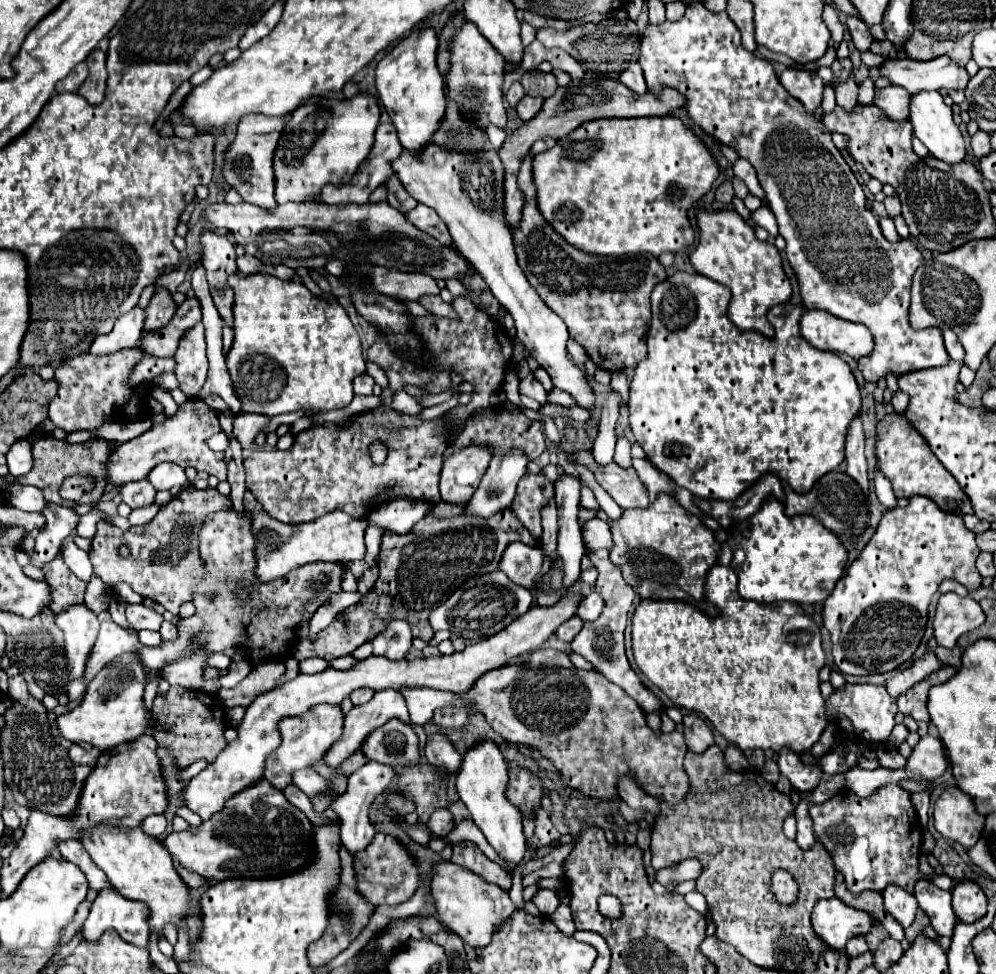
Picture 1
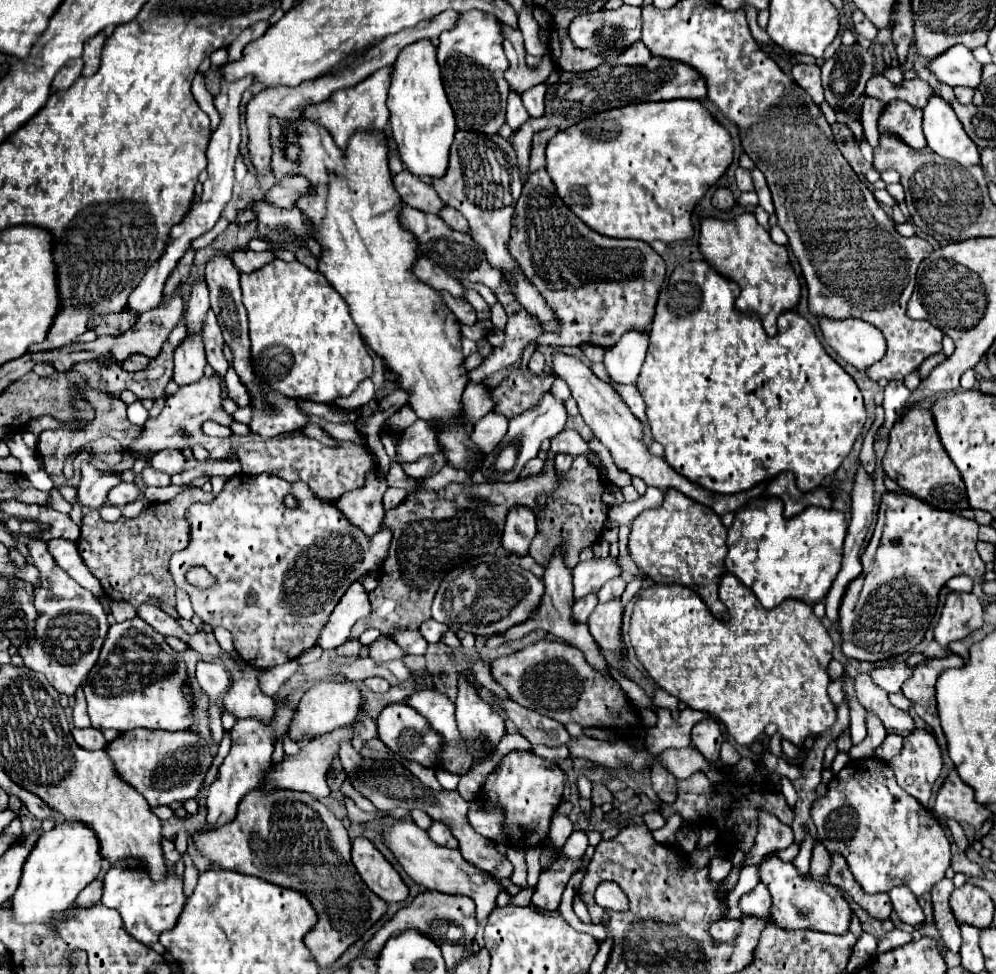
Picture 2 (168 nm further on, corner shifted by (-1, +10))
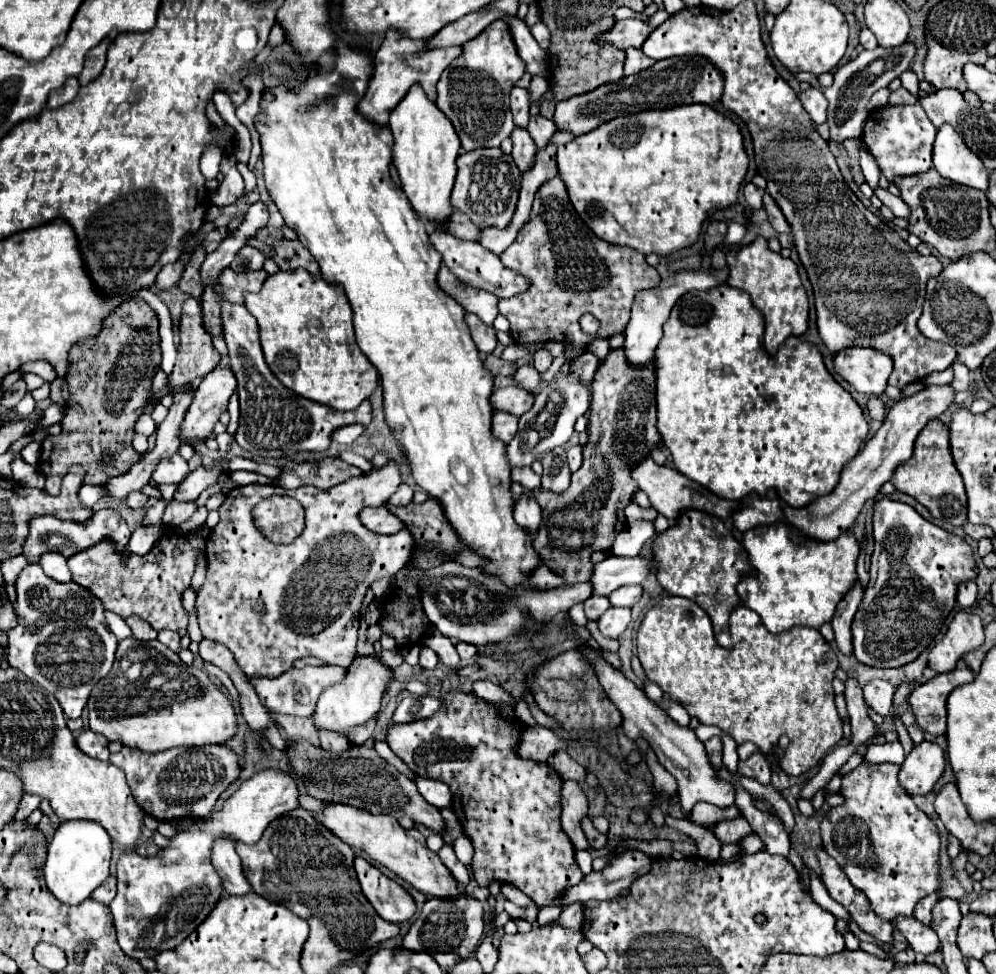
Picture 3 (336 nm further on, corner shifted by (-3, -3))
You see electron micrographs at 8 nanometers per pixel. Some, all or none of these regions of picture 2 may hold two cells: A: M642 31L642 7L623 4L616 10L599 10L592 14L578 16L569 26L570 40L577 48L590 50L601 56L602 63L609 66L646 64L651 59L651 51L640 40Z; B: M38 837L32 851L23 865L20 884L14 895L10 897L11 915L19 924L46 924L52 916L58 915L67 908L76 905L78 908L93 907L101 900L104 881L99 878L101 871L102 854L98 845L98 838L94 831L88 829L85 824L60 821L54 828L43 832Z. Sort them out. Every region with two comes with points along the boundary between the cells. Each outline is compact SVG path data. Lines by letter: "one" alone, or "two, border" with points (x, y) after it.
A: two, border (639, 39), (631, 43), (618, 56), (618, 64)
B: two, border (98, 877), (95, 877), (78, 894), (74, 899), (74, 904)

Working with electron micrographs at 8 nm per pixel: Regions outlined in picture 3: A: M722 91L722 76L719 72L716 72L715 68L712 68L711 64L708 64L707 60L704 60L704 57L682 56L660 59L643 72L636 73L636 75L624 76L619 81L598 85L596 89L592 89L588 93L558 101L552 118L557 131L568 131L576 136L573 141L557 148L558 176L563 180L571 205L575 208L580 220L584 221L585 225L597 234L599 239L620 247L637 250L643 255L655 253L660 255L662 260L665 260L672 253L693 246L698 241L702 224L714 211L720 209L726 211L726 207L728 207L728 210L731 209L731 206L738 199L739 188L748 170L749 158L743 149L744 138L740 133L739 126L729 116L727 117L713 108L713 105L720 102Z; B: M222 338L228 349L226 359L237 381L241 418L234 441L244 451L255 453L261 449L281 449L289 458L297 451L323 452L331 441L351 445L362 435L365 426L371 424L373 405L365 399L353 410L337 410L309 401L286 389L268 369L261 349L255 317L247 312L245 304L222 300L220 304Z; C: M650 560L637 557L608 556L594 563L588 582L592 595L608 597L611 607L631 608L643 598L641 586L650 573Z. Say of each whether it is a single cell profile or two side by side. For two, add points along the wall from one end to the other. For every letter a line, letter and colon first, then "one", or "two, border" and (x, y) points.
A: two, border (712, 106), (691, 103), (624, 114), (576, 136)
B: two, border (364, 426), (360, 423), (339, 426), (330, 434), (332, 440)
C: two, border (640, 584), (625, 584), (615, 588), (608, 596)

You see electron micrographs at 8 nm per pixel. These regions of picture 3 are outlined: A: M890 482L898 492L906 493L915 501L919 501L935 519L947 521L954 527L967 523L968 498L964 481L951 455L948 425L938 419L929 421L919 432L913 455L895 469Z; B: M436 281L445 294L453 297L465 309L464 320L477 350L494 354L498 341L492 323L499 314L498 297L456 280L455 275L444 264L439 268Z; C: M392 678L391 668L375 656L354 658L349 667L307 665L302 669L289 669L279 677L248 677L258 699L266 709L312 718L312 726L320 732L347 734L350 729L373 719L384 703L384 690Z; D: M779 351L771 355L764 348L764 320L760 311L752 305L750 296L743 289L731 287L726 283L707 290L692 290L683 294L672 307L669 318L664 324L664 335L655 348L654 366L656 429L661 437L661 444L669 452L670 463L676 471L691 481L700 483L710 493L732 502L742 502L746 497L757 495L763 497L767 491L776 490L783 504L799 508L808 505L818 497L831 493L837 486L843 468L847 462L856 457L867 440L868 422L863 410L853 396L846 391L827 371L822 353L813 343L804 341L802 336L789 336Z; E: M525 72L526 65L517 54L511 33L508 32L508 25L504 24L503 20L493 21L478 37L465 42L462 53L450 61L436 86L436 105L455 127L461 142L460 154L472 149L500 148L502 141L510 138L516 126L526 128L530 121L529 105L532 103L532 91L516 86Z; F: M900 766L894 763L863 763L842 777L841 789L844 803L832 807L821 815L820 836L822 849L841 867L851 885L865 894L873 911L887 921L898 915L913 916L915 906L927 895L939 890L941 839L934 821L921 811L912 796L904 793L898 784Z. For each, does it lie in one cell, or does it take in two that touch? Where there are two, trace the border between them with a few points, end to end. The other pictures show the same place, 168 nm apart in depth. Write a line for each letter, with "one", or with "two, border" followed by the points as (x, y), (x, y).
A: one
B: two, border (466, 312), (475, 314), (485, 324), (491, 326)
C: two, border (346, 667), (345, 676), (327, 686), (318, 695), (311, 713), (312, 717)
D: one
E: two, border (515, 86), (509, 92), (509, 109), (512, 120), (516, 125)
F: one

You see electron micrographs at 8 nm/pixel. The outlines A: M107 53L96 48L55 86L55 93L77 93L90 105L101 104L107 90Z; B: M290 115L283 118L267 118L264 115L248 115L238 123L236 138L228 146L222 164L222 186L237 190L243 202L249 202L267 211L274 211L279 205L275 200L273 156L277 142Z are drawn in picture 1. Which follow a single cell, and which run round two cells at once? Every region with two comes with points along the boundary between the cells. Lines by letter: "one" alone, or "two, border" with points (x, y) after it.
A: two, border (85, 60), (88, 73), (77, 89), (77, 92)
B: one

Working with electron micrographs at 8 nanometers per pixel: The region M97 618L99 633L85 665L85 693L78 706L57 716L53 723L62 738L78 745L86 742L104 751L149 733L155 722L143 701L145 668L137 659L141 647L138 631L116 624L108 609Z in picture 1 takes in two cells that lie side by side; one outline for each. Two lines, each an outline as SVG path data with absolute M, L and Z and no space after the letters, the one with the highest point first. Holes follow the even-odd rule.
M108 609L97 614L99 621L99 633L94 647L91 648L91 655L85 665L85 685L89 685L96 674L114 658L123 656L127 652L138 651L141 643L138 631L131 627L123 628L116 624Z
M137 651L108 662L96 677L86 686L78 706L66 714L57 716L55 724L60 736L73 744L86 742L104 751L126 742L133 742L154 727L151 711L143 701L145 688L145 668L137 659Z

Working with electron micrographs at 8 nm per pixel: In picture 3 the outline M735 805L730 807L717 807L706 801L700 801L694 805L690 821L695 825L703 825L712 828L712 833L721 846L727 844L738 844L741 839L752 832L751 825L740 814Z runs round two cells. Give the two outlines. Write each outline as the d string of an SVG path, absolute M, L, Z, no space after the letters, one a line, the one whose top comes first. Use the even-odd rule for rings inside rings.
M700 801L700 803L694 805L689 819L695 825L700 825L700 827L706 825L712 828L720 821L737 819L737 817L741 816L740 812L735 803L730 805L730 807L721 808L717 807L717 805L706 803L706 801Z
M742 816L730 821L720 821L712 827L712 833L721 846L727 844L738 844L741 839L747 837L752 832L751 825Z

